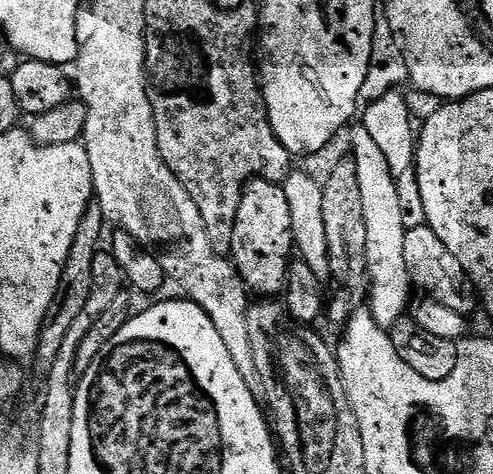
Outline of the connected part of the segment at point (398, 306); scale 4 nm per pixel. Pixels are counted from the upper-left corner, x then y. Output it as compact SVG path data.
M361 123L355 124L353 129L354 153L352 153L352 159L356 163L356 175L360 183L360 203L362 204L364 227L366 228L364 268L368 274L368 297L369 293L371 297L368 308L370 314L376 319L378 326L389 331L401 317L407 316L408 306L412 301L412 296L410 297L412 282L403 261L404 235L408 228L408 221L402 218L402 197L398 194L399 182L388 167L388 159L384 159L384 154L380 152L379 145L373 141L372 135L368 135L368 131Z

